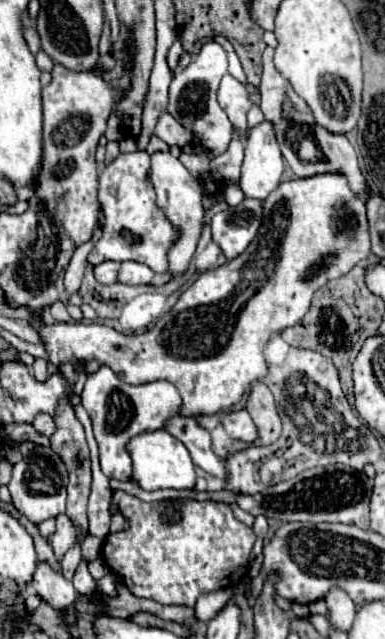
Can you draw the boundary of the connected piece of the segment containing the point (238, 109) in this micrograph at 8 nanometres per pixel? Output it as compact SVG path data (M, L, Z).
M224 75L220 89L218 89L218 103L230 117L232 125L240 131L240 135L246 135L246 113L250 109L248 91L242 83L238 83L232 75Z

